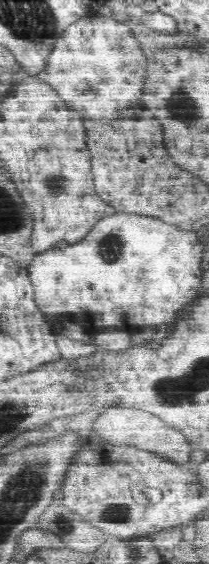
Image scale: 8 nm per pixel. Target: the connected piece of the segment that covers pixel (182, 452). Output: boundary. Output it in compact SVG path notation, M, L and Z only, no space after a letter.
M109 408L109 414L101 414L95 422L93 430L103 436L103 440L123 446L123 444L135 444L139 448L163 454L173 462L187 462L191 458L191 444L183 432L177 428L167 426L163 420L159 420L156 414L145 412L141 408Z

